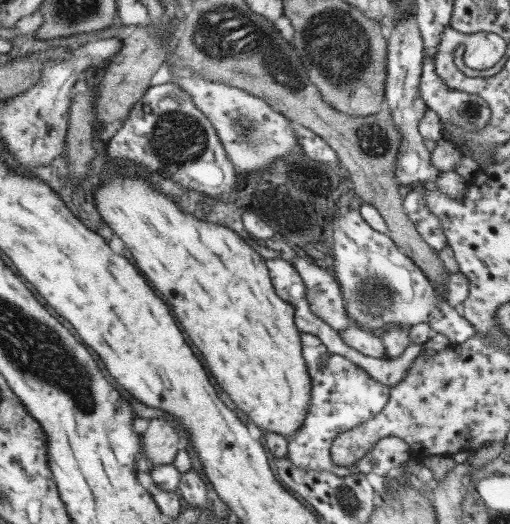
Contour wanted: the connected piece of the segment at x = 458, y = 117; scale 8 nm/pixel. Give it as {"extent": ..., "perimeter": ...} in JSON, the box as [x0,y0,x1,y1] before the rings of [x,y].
{"extent":[419,60,491,128],"perimeter":[[[423,60],[419,94],[431,112],[463,128],[483,128],[491,118],[491,110],[479,96],[445,90],[443,80],[435,74],[435,64],[429,60]]]}

